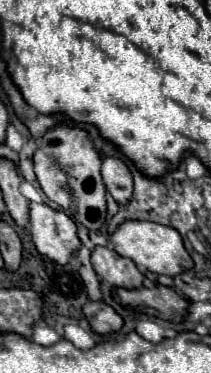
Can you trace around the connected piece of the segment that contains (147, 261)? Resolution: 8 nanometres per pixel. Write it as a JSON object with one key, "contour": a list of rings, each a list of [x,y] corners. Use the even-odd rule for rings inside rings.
{"contour":[[[126,220],[120,224],[120,228],[110,236],[110,240],[116,246],[116,252],[120,256],[126,256],[134,260],[136,266],[142,266],[148,272],[154,274],[166,274],[166,276],[176,276],[182,274],[184,270],[192,268],[192,258],[186,252],[180,234],[164,224],[154,224],[154,222],[136,222],[136,220]]]}

